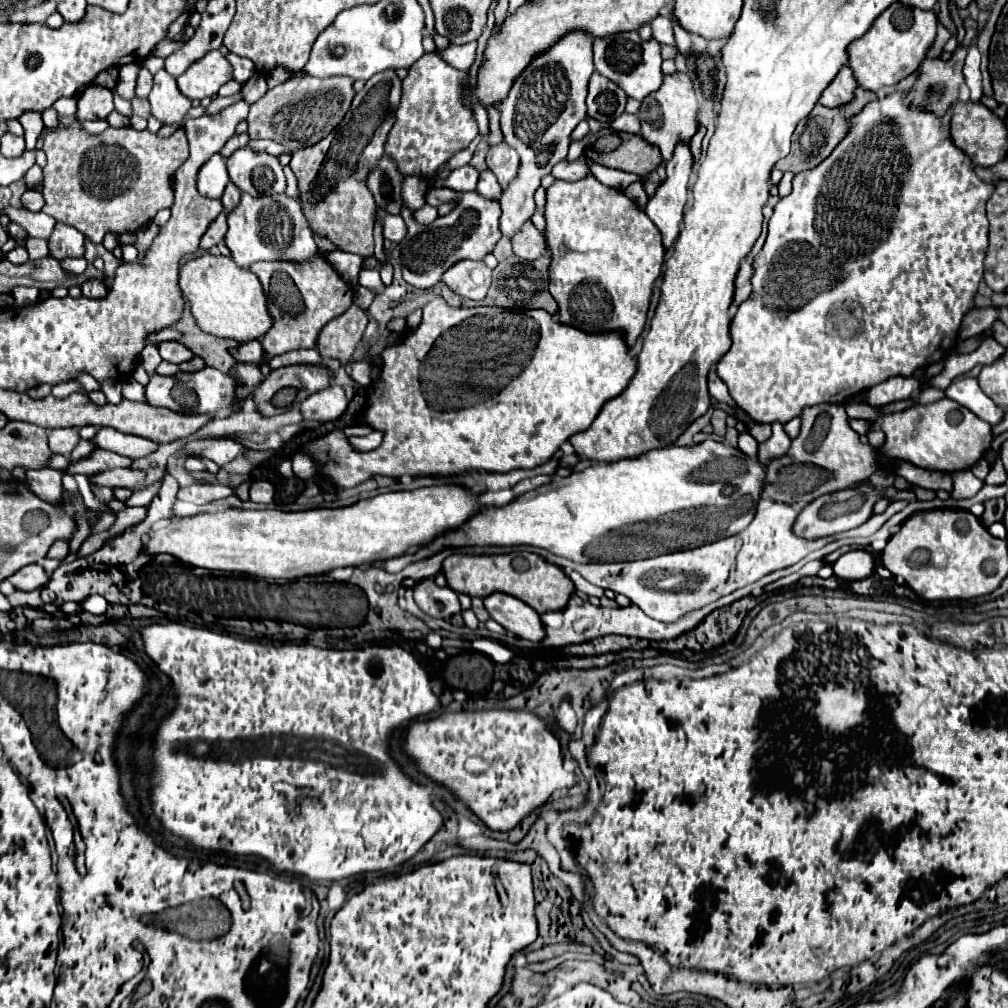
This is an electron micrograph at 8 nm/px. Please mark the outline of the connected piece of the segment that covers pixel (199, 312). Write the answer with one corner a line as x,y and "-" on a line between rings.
213,253
195,257
181,267
179,283
185,299
191,305
191,313
197,319
197,325
205,333
235,339
237,343
247,343
261,339
273,325
273,317
267,309
267,297
257,275
233,263
231,257

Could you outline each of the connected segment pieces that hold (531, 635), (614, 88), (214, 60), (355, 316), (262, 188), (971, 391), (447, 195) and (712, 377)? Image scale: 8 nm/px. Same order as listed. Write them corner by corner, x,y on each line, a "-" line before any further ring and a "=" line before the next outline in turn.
493,593
485,597
485,609
489,611
491,619
495,619
501,627
505,627
507,631
511,631
521,639
537,643
545,637
539,615
527,603
511,595
=
599,73
591,75
589,95
587,95
587,115
601,121
611,123
625,111
627,95
619,85
601,77
=
209,51
209,55
193,63
181,77
177,77
177,85
179,91
193,101
217,95
219,87
231,79
231,63
219,51
=
351,305
349,311
339,315
337,319
329,321
319,337
317,337
317,351
323,359
339,359
346,373
351,376
350,359
361,341
361,335
369,323
369,317
359,305
=
249,147
237,149
229,159
227,159
227,171
229,171
229,179
245,193
249,195
275,195
275,193
283,193
285,191
285,175
283,175
283,167
279,165
277,157
271,157
269,153
257,153
251,151
=
963,377
953,381
945,389
947,397
967,407
971,413
975,413
979,419
987,421
989,425
997,425
1003,419
1003,409
997,407
979,387
975,377
=
429,189
425,195
425,201
433,207
439,207
441,203
449,203
455,199
459,199
459,195
455,191
449,191
449,189
=
711,369
709,371
709,395
713,397
713,399
717,399
717,401
723,401
723,403
729,403
731,407
735,407
737,409
737,413
739,415
743,415
743,417
747,418
747,423
752,422
752,419
745,415
733,401
731,401
731,397
729,397
729,393
727,393
727,387
725,387
725,383
717,377
717,373
715,373
715,369

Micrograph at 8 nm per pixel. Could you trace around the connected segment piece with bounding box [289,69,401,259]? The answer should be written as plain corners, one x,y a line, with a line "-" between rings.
385,69
377,75
373,75
365,87
355,95
351,109
347,111
345,119
319,143
299,149
291,157
291,169
297,175
299,191
301,191
301,207
305,211
305,217
311,223
311,229
315,235
327,235
341,251
363,255
365,259
373,255
373,197
369,195
369,189
365,187
365,175
369,175
369,167
377,163
377,159
383,155
383,147
387,141
387,135
395,123
395,109
401,99
401,79
397,77
395,69

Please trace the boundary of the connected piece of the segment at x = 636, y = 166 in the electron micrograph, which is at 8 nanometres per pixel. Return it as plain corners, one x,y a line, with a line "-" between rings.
619,133
619,137
621,137
621,145
611,153
595,153
591,149
585,149
585,157
599,165
635,175
647,175
649,171
657,169
661,161
661,153
657,151
657,147
647,145
641,139
641,135

